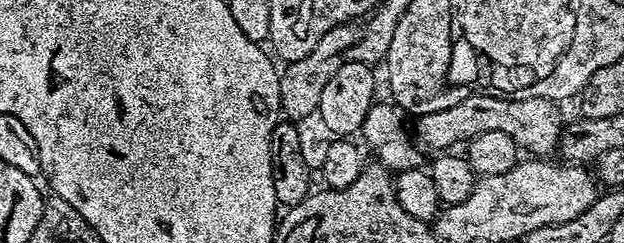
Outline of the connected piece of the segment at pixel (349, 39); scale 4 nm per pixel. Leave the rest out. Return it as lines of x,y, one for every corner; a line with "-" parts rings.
346,22
342,26
324,32
324,36
320,36
320,40
316,40
316,48
312,48
312,52
308,52
308,56
289,63
285,67
286,70
281,71
278,79
280,100
282,101
281,113
287,119
299,120
298,118
306,118
317,111
320,95
324,93
328,80
332,80
332,76
336,76
336,68
343,66
353,55
350,53
362,42
362,30
358,26
361,25

